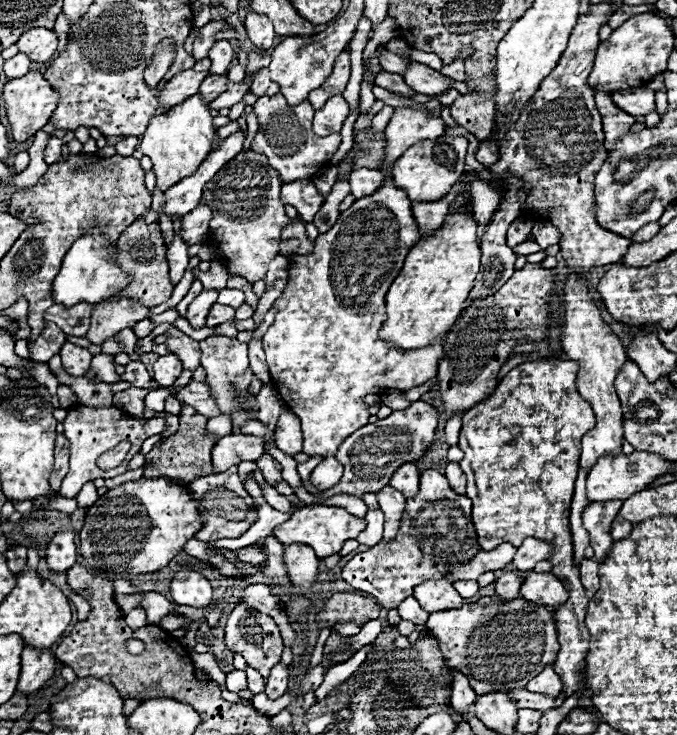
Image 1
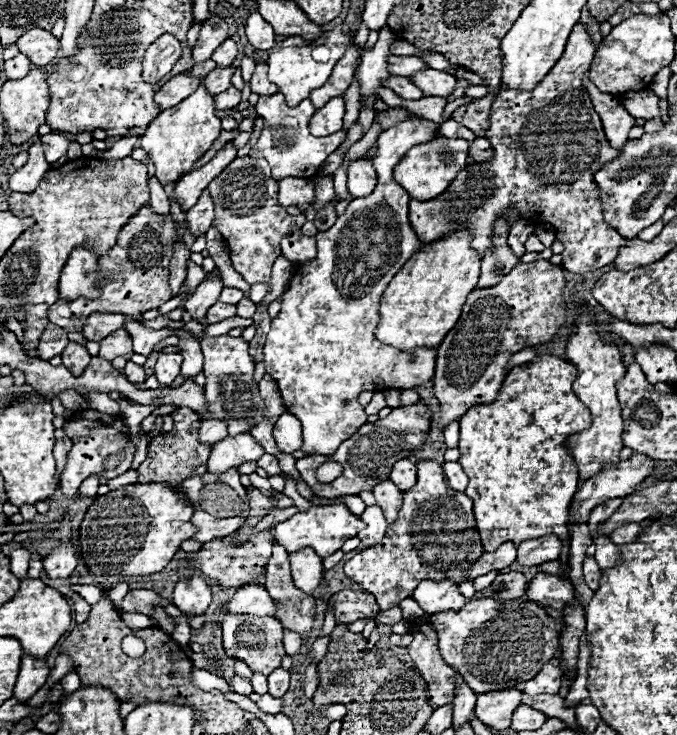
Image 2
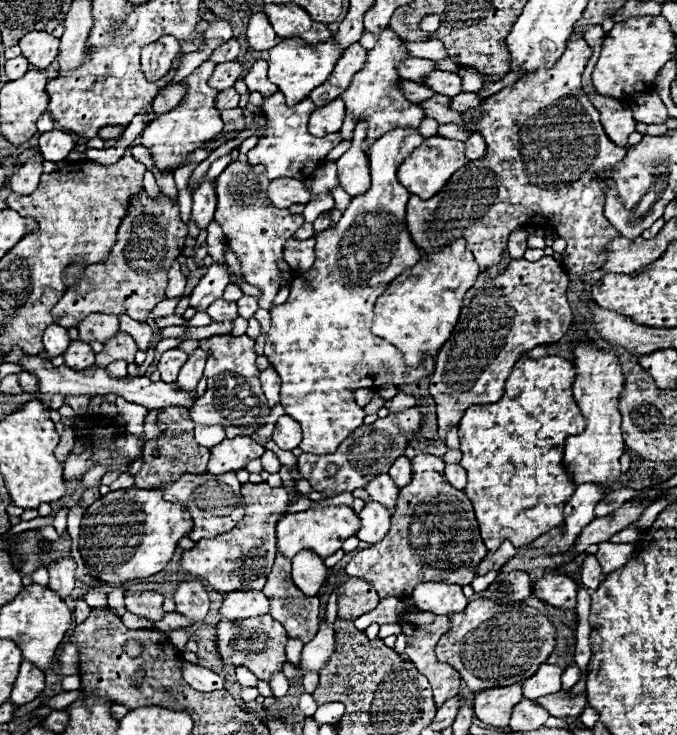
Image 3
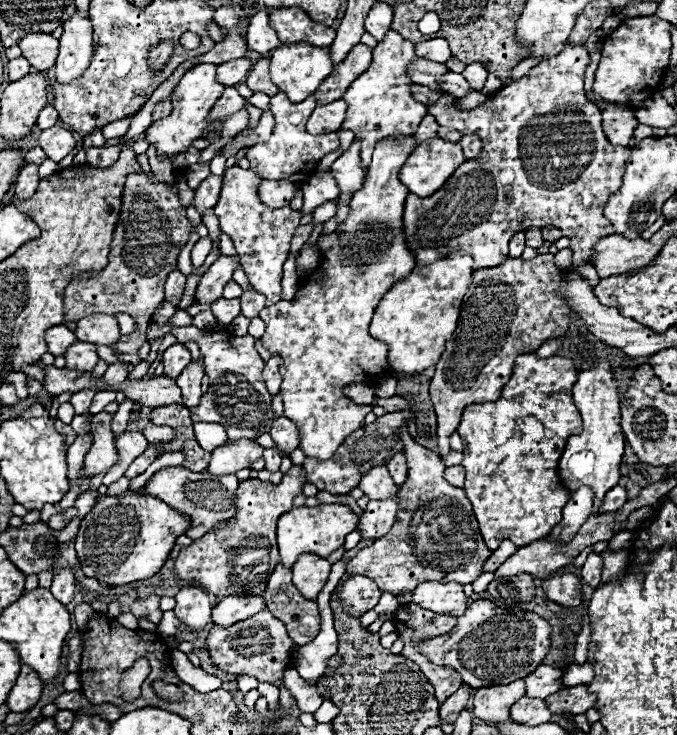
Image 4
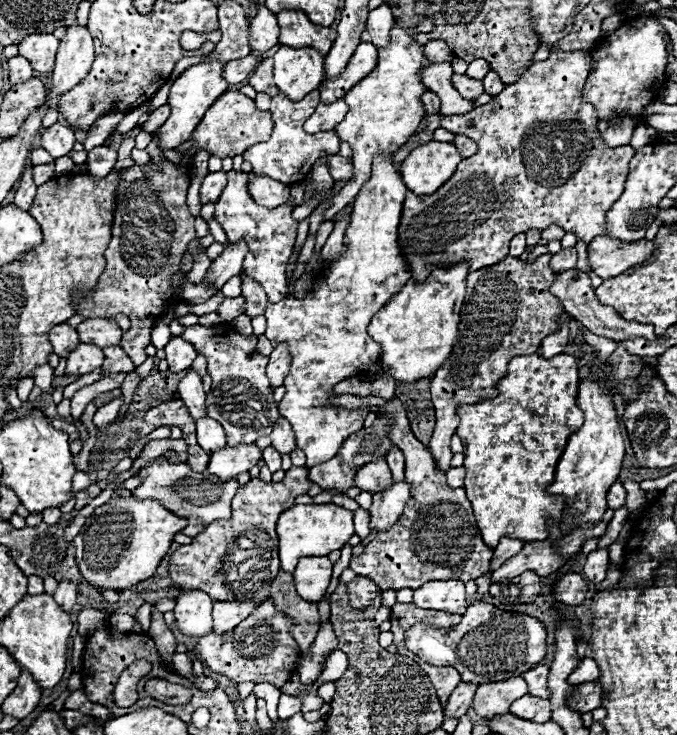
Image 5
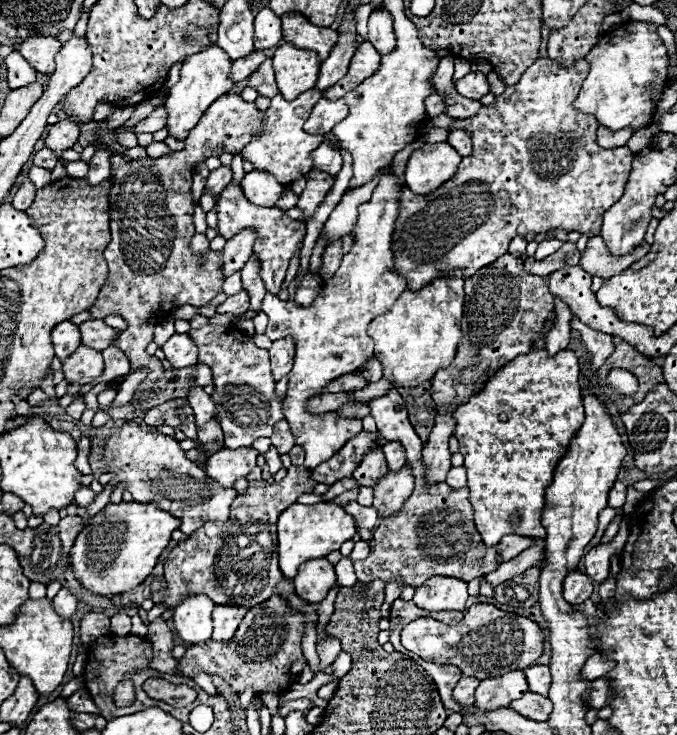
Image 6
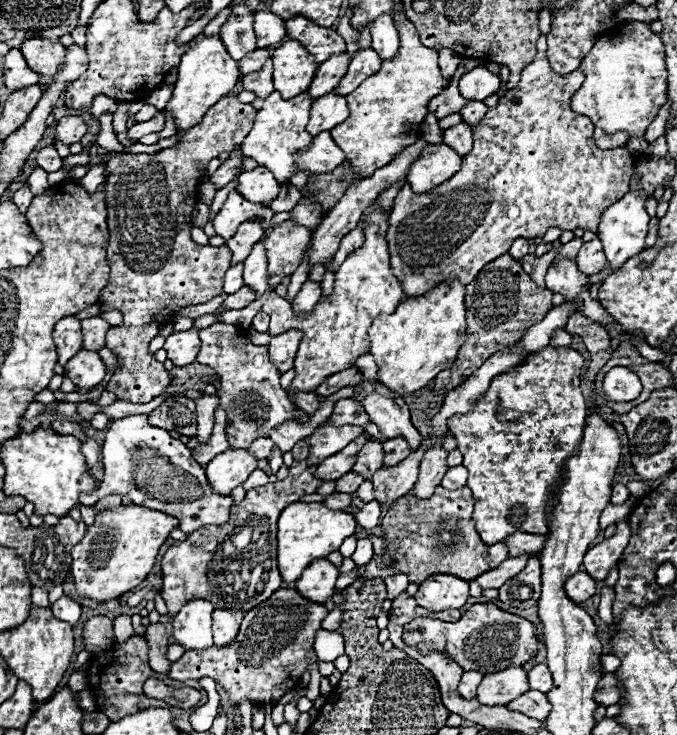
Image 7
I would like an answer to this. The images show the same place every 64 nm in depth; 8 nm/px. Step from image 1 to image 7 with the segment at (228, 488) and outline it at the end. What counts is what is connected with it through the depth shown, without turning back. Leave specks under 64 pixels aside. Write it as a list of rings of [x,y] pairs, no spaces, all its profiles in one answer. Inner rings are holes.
[[[146,414],[110,420],[106,442],[102,446],[102,464],[104,480],[100,482],[100,488],[90,494],[81,494],[81,505],[93,506],[100,498],[110,494],[128,494],[134,504],[178,518],[178,528],[184,534],[192,534],[206,524],[224,524],[230,516],[232,496],[214,492],[204,474],[204,468],[192,460],[190,450],[178,438],[172,438],[168,430],[150,426]]]

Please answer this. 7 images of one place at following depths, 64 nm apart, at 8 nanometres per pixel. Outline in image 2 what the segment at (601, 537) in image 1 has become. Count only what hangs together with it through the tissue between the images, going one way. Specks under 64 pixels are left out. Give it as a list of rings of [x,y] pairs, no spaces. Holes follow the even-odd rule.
[[[614,498],[614,500],[610,500],[610,502],[604,502],[602,506],[596,506],[596,508],[590,512],[588,528],[590,528],[590,530],[594,530],[598,524],[606,522],[606,520],[608,520],[608,518],[610,518],[618,508],[620,508],[622,500],[624,500],[624,498]],[[594,538],[594,546],[596,546],[596,562],[600,568],[610,568],[618,562],[618,546],[614,542],[610,542],[610,538]]]

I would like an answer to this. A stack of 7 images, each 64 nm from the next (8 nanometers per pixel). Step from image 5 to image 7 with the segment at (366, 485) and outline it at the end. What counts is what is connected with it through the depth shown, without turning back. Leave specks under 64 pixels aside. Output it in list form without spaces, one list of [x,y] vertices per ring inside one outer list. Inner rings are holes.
[[[368,438],[366,448],[358,454],[358,460],[352,468],[352,472],[364,476],[364,480],[370,480],[374,476],[376,470],[380,470],[384,466],[384,450],[382,444],[378,440]]]

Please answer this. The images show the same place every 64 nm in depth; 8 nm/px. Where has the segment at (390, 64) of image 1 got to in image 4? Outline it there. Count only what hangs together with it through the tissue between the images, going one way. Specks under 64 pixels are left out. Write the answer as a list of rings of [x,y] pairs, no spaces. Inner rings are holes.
[[[418,58],[414,62],[408,64],[406,74],[414,84],[422,84],[422,86],[430,86],[438,90],[438,78],[442,78],[442,74],[446,74],[446,66],[438,64],[438,62],[430,62],[424,58]]]

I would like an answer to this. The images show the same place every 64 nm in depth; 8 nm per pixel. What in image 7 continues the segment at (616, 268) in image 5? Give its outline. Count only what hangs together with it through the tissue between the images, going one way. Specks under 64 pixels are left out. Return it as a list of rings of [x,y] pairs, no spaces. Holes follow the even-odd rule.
[[[598,238],[582,244],[582,248],[578,252],[578,258],[576,258],[576,264],[588,276],[604,272],[604,270],[610,268],[610,264],[604,256],[604,250],[602,250],[602,242]]]

